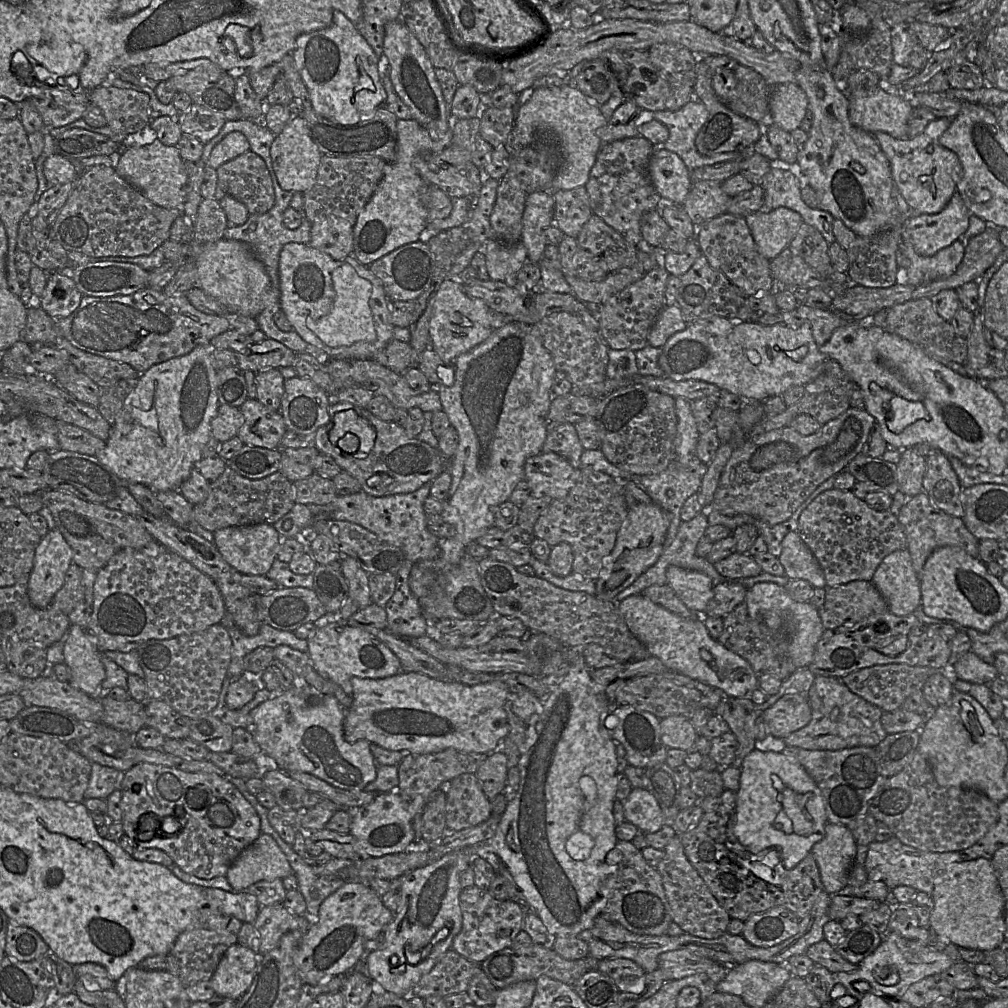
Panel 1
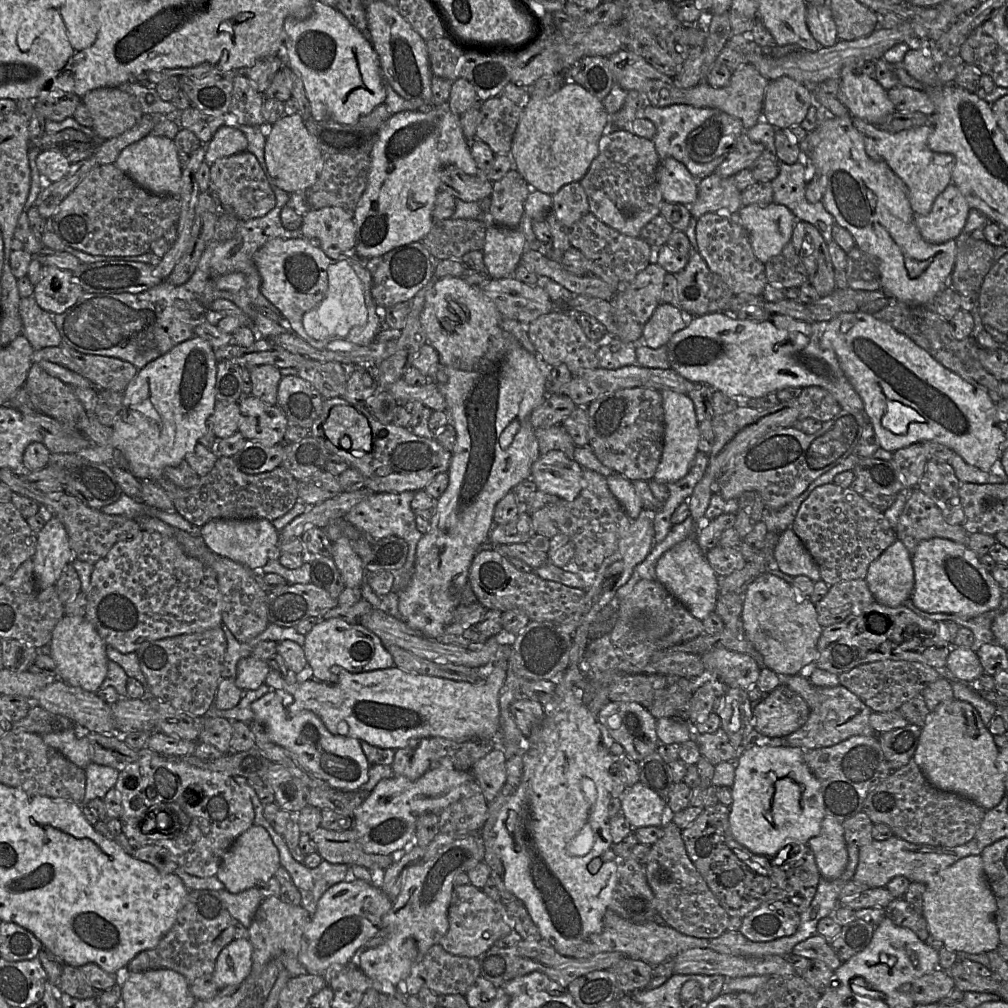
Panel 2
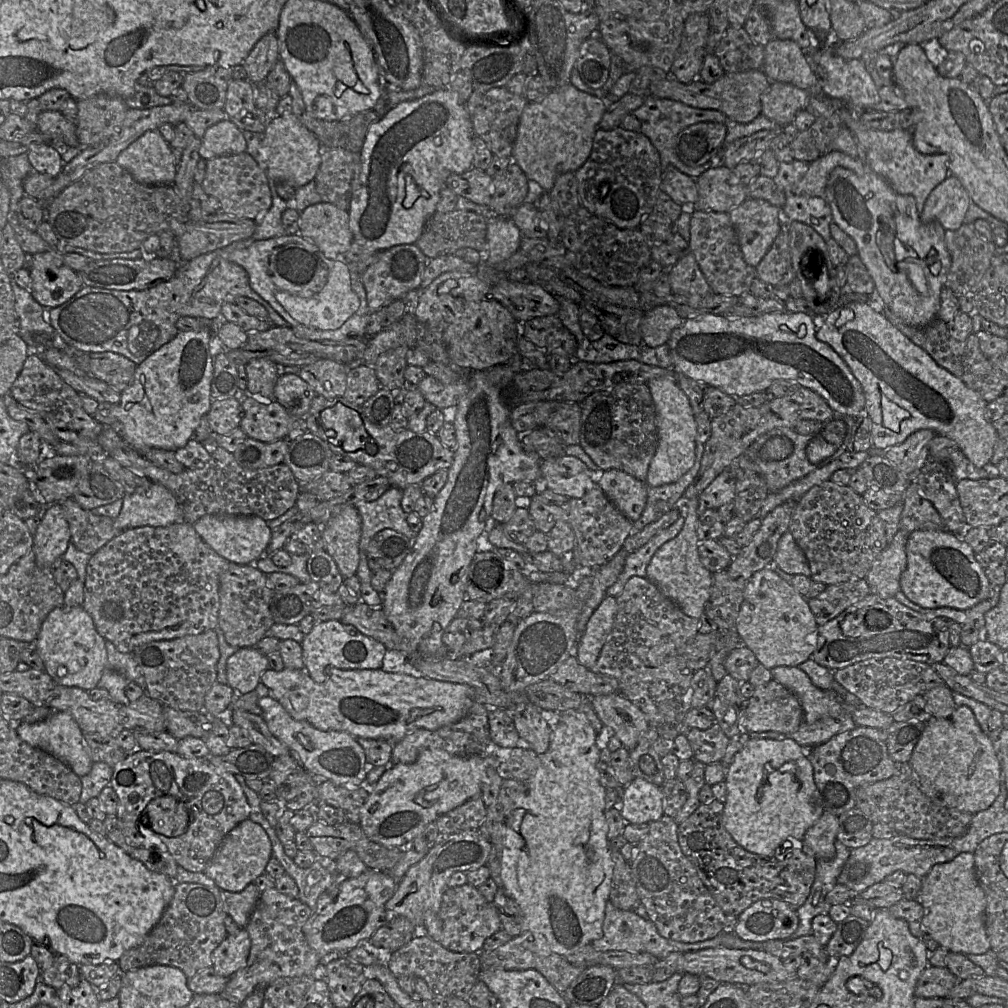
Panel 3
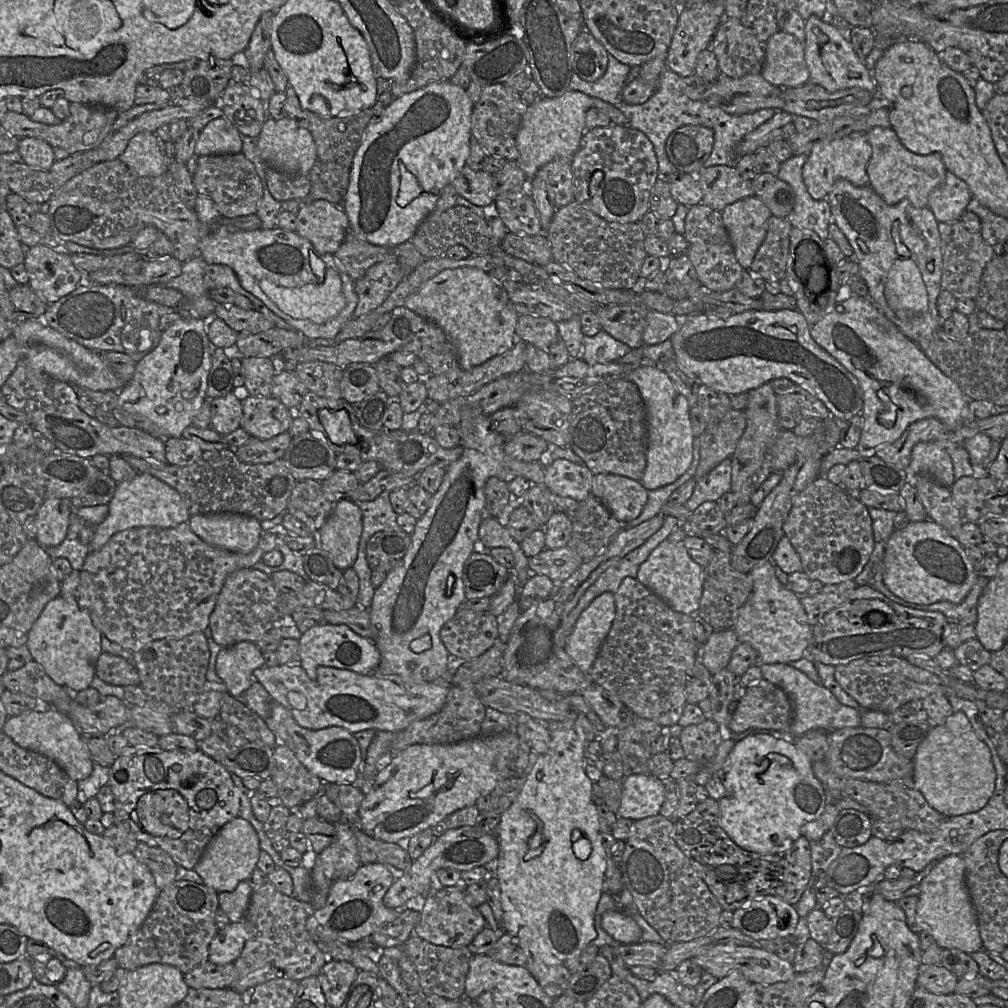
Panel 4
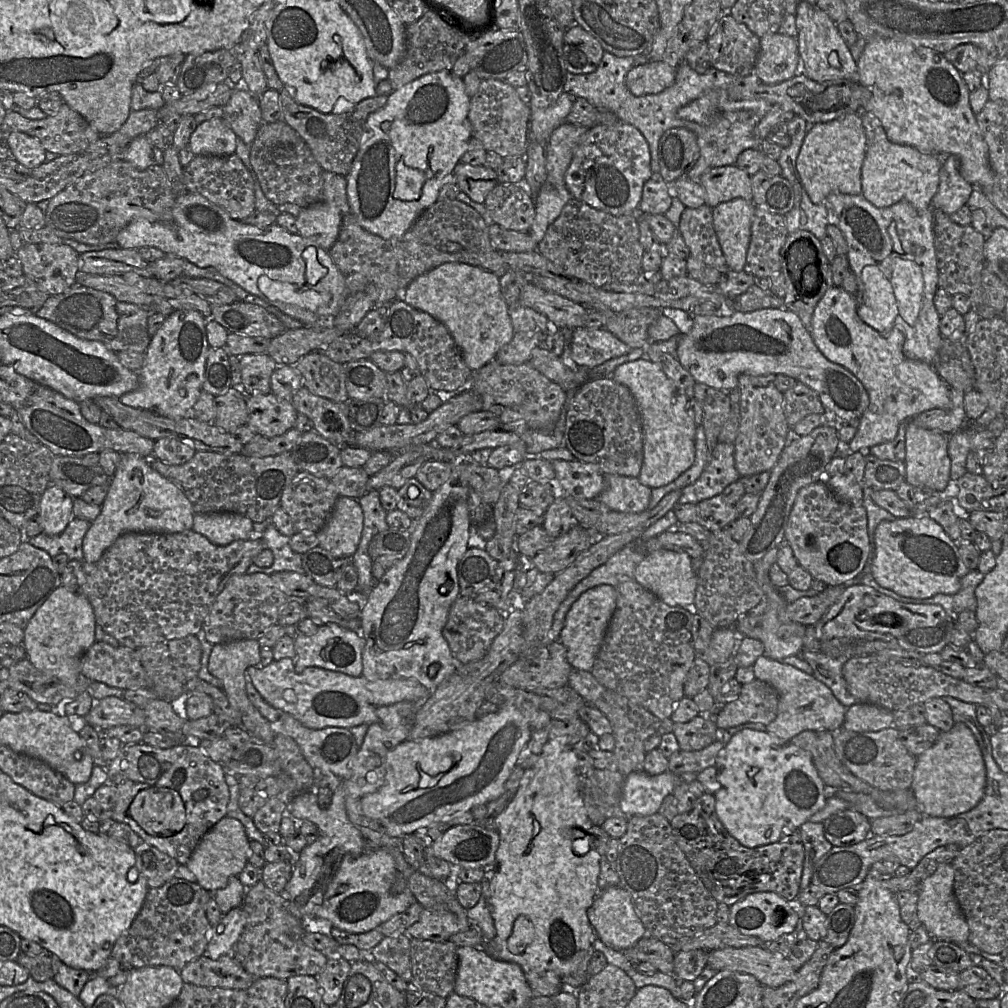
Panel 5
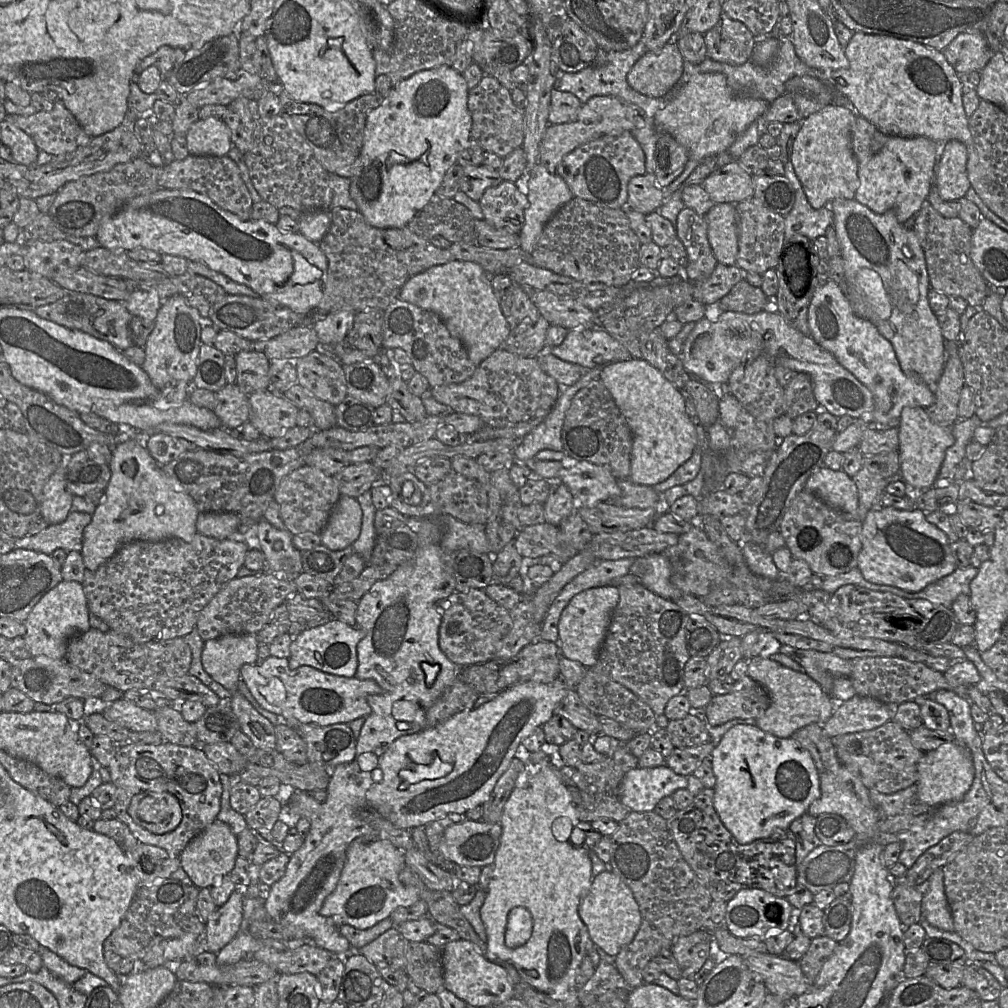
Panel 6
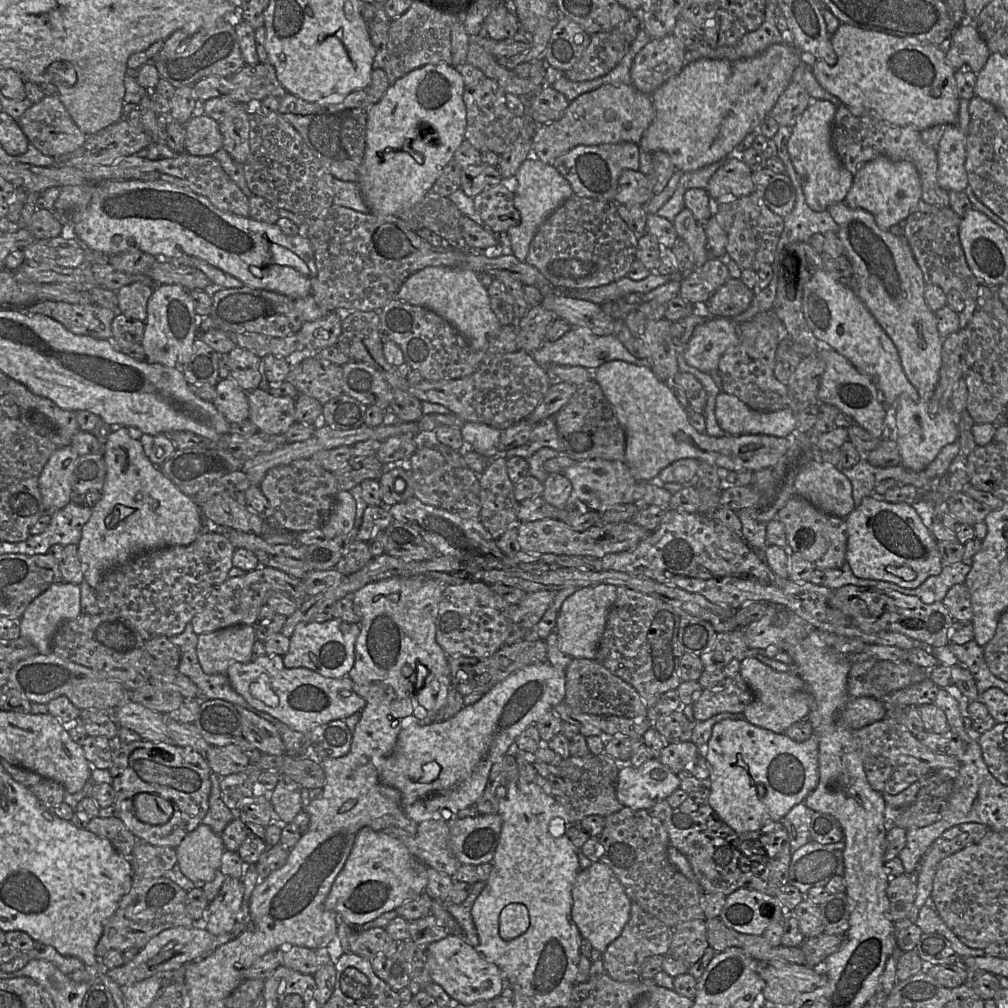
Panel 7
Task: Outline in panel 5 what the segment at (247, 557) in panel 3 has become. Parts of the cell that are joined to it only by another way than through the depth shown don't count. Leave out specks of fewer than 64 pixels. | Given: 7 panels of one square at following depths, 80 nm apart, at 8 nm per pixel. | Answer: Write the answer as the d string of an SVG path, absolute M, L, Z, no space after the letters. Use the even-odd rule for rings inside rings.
M195 513L192 529L216 545L236 540L261 538L253 529L254 522L238 513Z

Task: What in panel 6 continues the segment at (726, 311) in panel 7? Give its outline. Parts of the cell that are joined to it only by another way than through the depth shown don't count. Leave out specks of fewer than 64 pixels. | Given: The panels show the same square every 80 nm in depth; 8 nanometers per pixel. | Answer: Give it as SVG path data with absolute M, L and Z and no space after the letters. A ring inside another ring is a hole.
M741 280L719 300L719 305L723 311L752 314L769 309L772 302L760 287Z

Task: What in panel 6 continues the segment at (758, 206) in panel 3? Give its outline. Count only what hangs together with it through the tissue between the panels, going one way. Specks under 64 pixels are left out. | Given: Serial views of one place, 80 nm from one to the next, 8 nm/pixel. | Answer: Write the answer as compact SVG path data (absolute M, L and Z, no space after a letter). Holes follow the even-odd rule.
M714 204L706 214L708 240L719 263L734 266L738 255L738 229L735 204Z

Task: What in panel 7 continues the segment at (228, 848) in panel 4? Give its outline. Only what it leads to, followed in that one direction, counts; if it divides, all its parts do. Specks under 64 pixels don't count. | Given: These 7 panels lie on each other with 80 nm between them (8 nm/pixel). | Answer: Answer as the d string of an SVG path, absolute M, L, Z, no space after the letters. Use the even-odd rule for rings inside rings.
M200 824L183 838L175 850L181 872L194 882L197 888L202 888L205 883L214 880L217 871L220 871L221 857L226 848L219 834L214 833L209 826Z

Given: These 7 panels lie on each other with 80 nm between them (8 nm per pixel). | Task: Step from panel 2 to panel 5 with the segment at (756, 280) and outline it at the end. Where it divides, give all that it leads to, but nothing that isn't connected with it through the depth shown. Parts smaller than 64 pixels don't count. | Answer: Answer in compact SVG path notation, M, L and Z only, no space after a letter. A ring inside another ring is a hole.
M706 204L699 208L686 207L680 218L678 232L682 235L689 248L687 276L707 286L717 286L720 279L730 268L726 263L714 229L712 208Z

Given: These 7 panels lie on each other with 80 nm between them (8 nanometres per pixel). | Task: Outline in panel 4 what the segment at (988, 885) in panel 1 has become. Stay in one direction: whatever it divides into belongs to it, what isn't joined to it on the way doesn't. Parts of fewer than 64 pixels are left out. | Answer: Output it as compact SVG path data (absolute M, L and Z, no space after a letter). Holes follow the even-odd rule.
M962 854L949 855L936 863L924 878L917 905L917 922L944 948L956 948L967 954L983 949L977 914L965 884L965 861Z

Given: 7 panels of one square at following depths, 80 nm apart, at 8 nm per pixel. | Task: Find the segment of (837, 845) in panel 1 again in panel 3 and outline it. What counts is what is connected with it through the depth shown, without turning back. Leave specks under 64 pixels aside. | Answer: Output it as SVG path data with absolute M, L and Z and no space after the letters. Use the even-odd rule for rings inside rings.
M824 810L820 819L806 831L804 842L812 848L817 859L833 859L838 830L838 816Z

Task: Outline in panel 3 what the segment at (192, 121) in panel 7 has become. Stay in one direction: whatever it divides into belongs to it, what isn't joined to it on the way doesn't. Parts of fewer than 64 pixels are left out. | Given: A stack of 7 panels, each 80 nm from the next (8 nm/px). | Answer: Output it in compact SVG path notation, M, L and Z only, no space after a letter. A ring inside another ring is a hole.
M224 119L209 127L201 142L199 153L205 160L239 154L245 152L247 146L242 131L229 119Z

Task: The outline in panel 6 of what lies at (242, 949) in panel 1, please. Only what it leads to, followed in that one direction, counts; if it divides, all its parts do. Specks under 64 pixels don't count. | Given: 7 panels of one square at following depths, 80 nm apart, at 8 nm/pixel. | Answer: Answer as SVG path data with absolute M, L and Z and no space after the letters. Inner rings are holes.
M243 889L235 890L225 904L205 921L204 948L218 953L240 932L243 920Z

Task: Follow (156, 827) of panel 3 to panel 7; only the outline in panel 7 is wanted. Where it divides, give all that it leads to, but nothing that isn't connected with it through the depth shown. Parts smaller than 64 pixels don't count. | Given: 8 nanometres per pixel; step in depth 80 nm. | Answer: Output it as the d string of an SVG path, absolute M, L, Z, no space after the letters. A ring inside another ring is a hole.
M140 793L134 798L136 817L150 825L163 825L173 814L172 803L159 795Z

